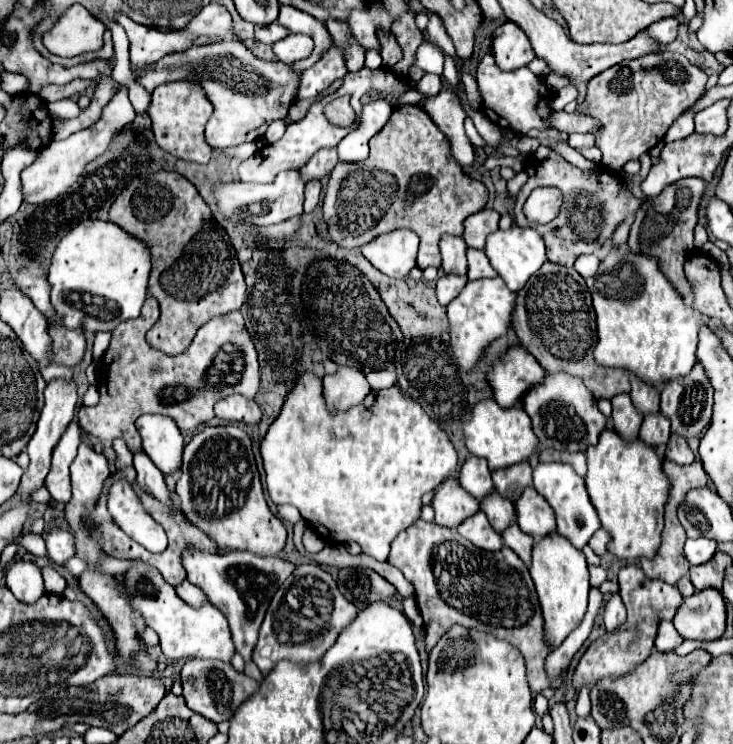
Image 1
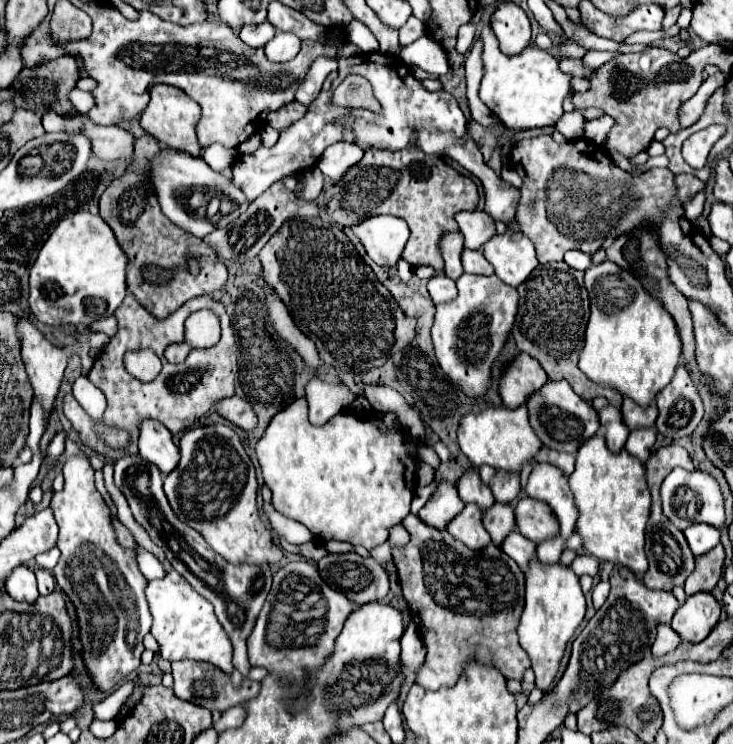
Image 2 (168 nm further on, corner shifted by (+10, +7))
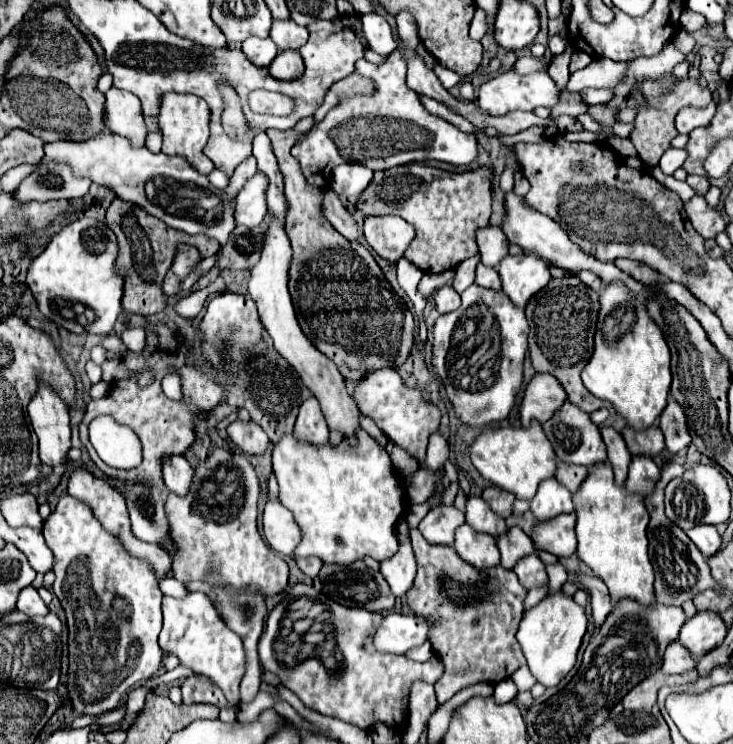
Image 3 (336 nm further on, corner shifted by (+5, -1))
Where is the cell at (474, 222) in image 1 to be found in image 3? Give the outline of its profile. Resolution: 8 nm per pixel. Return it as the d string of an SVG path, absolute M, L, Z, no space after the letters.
M484 227L476 231L476 243L480 259L488 267L496 267L502 257L508 255L508 239L498 227Z

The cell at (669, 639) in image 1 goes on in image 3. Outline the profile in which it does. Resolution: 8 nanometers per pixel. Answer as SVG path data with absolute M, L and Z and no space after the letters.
M672 641L666 647L666 653L664 653L662 673L666 673L666 675L678 675L678 673L690 671L692 667L694 667L694 659L692 659L690 651L680 641Z

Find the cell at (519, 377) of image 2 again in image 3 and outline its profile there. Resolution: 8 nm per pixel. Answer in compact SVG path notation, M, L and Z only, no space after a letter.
M536 373L532 381L526 385L522 403L520 403L520 421L522 425L530 425L532 419L548 421L554 411L566 401L566 393L562 385L552 375Z

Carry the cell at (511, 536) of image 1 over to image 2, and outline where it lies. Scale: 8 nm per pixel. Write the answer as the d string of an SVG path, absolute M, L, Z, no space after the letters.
M513 531L513 533L503 541L501 549L503 549L511 559L517 561L517 565L521 567L523 573L527 573L529 561L535 559L535 549L537 549L537 545L535 545L533 541L529 541L529 539L525 539L519 531Z

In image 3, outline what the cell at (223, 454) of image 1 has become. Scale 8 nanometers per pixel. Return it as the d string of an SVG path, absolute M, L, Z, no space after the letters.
M214 447L206 459L198 461L190 491L184 497L170 493L166 501L170 537L176 547L172 553L172 571L178 581L204 579L206 565L212 561L220 577L234 589L250 587L270 597L286 587L288 563L262 541L256 527L258 495L258 475L246 455Z

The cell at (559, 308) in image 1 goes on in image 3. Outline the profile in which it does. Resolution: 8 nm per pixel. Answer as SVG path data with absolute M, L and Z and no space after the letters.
M566 275L562 279L552 279L542 291L538 291L526 305L526 317L530 323L530 335L528 335L528 351L532 367L538 373L550 373L554 375L560 385L564 387L568 401L584 409L586 413L592 413L596 409L610 409L614 411L614 405L608 401L596 399L580 379L580 371L592 357L594 349L594 331L596 331L596 319L598 319L598 293L586 287L576 275Z

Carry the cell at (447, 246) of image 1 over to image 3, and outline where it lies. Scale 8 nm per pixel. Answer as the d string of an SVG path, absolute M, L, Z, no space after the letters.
M474 255L474 257L464 259L464 261L454 269L456 275L454 275L454 285L452 285L452 287L454 287L458 293L462 293L464 289L468 289L468 287L474 283L474 269L476 269L478 261L480 261L480 257Z

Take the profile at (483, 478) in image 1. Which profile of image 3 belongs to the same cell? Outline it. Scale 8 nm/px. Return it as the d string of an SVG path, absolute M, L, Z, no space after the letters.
M470 495L466 501L466 523L470 523L476 531L490 533L492 537L498 537L508 529L506 521L496 515L480 495Z

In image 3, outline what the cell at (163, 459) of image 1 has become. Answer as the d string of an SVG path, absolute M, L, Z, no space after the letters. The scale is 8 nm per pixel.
M166 455L162 461L162 473L164 473L164 483L172 493L186 493L190 487L194 469L186 461L184 455Z

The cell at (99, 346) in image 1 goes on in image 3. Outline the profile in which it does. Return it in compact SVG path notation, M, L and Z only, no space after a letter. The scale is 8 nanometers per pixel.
M136 327L136 329L124 329L120 339L124 341L124 345L130 349L130 351L142 351L144 349L144 333L142 333L142 327Z

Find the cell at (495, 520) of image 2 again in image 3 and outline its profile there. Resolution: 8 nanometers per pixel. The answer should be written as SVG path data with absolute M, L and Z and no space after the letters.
M510 527L504 535L500 535L498 537L498 549L502 555L500 565L506 569L512 569L522 555L526 557L526 555L536 551L532 545L532 539L520 527Z

